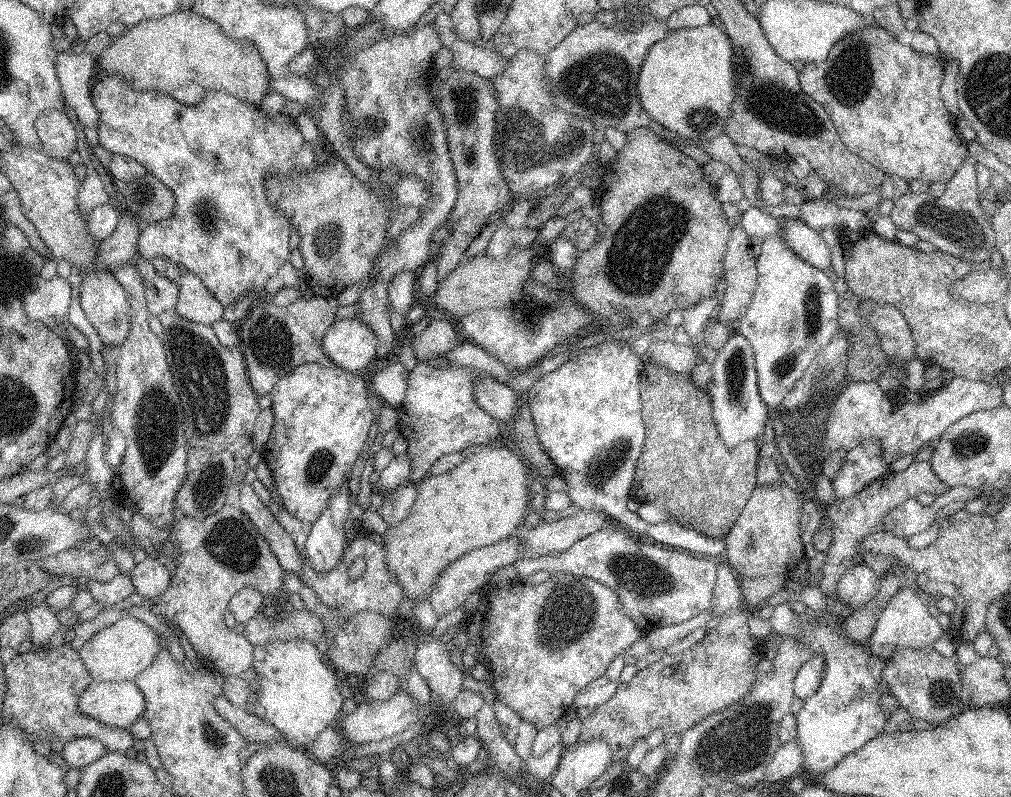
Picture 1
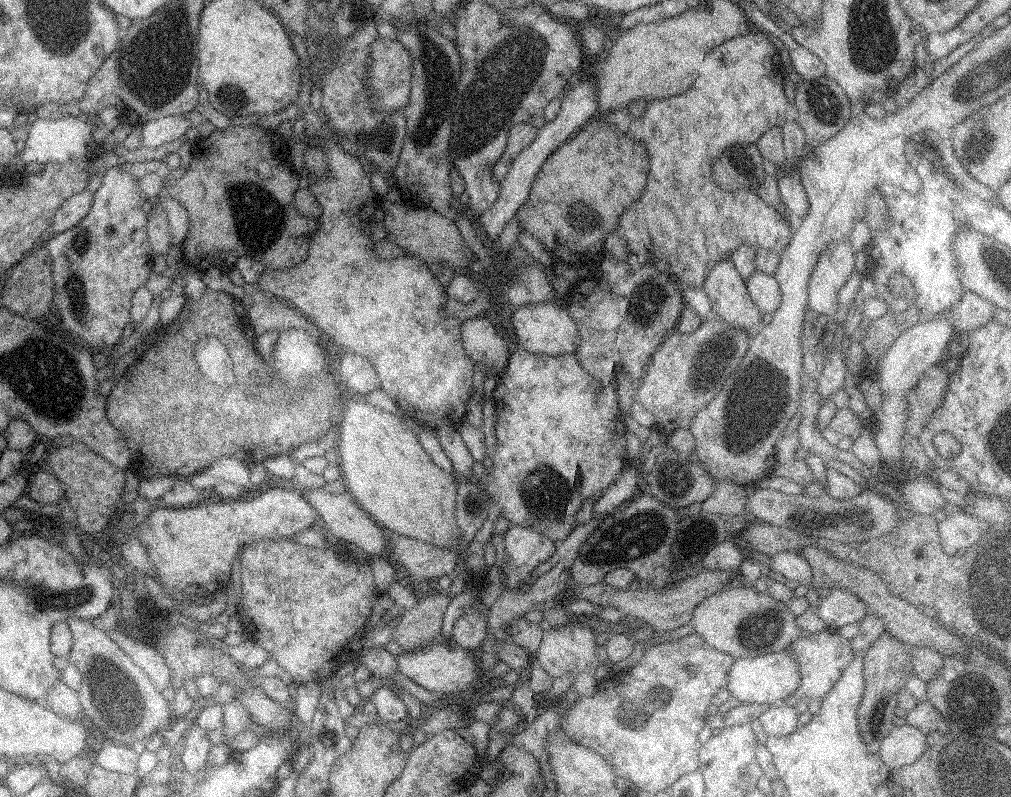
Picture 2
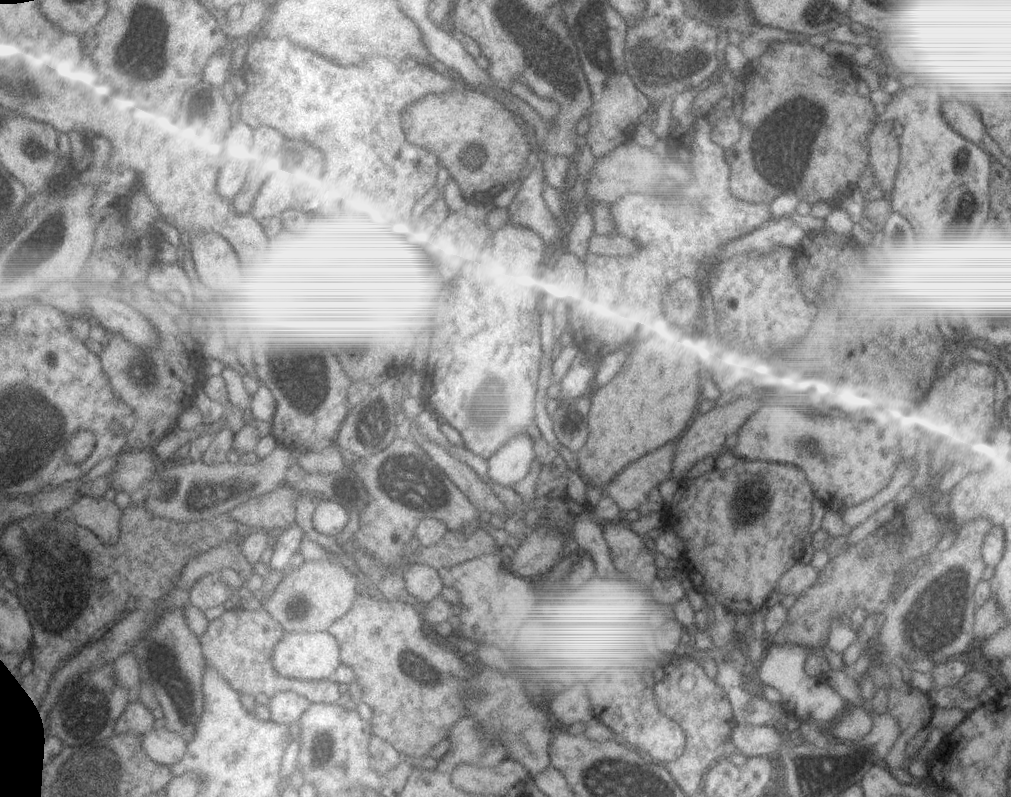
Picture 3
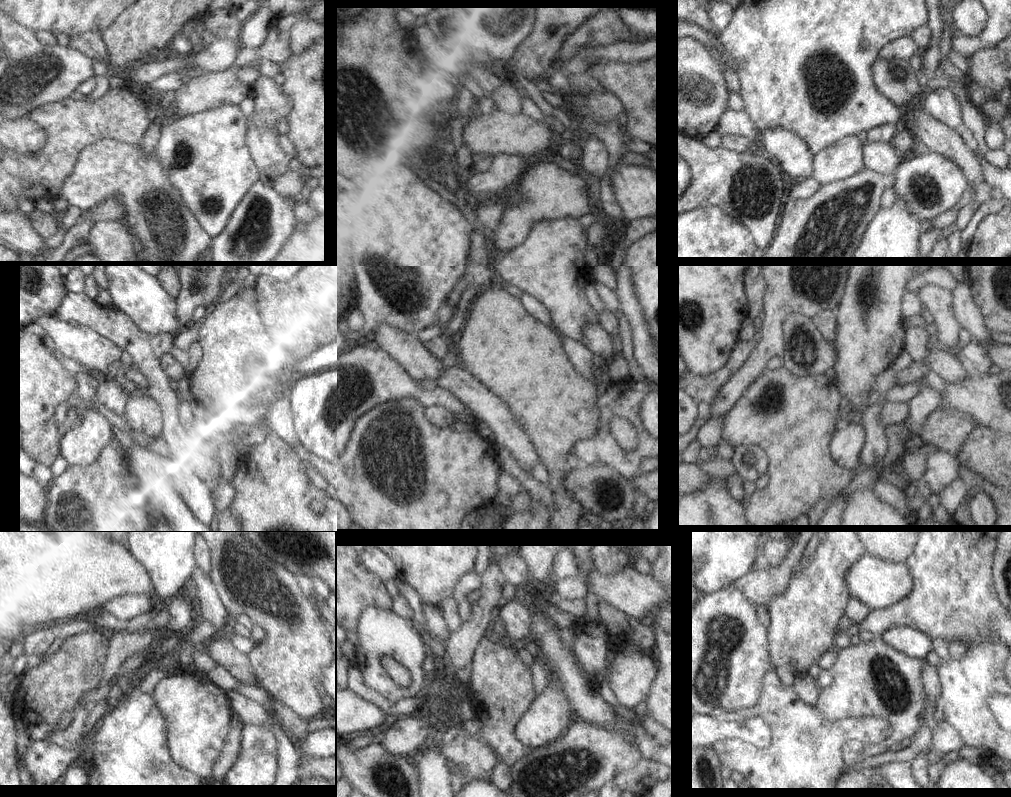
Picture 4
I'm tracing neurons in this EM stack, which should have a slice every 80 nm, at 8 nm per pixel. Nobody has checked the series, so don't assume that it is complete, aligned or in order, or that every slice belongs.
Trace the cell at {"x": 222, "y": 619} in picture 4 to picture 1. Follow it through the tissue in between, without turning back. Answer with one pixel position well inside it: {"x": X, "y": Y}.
{"x": 786, "y": 760}

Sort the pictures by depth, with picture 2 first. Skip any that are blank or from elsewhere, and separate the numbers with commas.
2, 3, 1, 4

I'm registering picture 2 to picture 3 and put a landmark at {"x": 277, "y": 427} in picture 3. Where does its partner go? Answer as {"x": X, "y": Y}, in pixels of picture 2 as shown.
{"x": 777, "y": 468}

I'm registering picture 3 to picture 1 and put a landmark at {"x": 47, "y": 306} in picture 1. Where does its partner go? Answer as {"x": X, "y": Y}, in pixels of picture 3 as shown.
{"x": 163, "y": 280}

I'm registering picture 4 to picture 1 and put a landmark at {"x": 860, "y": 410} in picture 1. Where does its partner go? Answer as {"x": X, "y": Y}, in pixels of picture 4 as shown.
{"x": 114, "y": 242}

